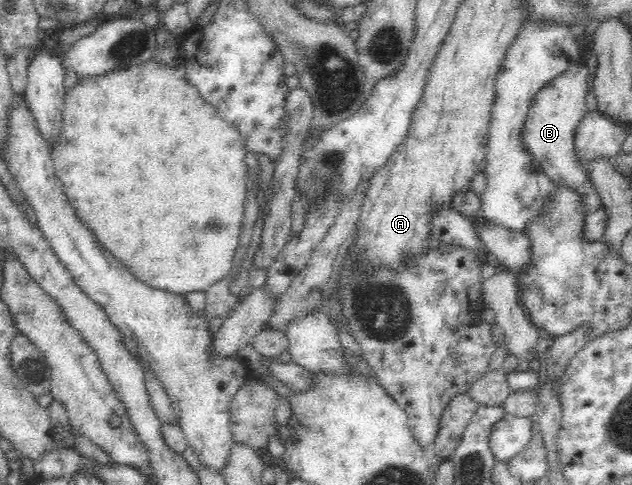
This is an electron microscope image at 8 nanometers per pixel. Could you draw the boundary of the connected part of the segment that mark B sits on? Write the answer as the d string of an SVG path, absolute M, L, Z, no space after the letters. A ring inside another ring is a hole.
M580 61L569 66L561 76L554 78L547 86L543 86L535 95L529 107L520 141L523 148L532 156L538 171L545 173L555 184L567 183L573 189L583 193L588 204L588 212L601 208L601 200L590 182L584 163L575 154L575 130L578 129L587 112L587 79L590 79L587 66Z

